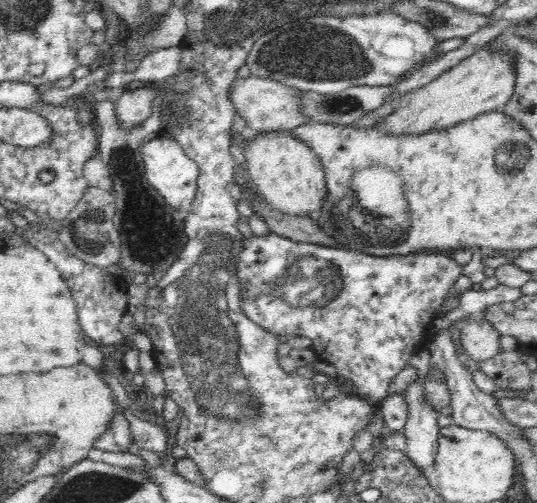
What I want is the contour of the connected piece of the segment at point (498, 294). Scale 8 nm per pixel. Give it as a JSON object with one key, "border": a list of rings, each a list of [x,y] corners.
{"border":[[[503,284],[489,290],[467,290],[459,296],[459,306],[446,313],[446,321],[462,319],[473,313],[483,313],[487,306],[515,301],[519,297],[521,297],[519,288]]]}

